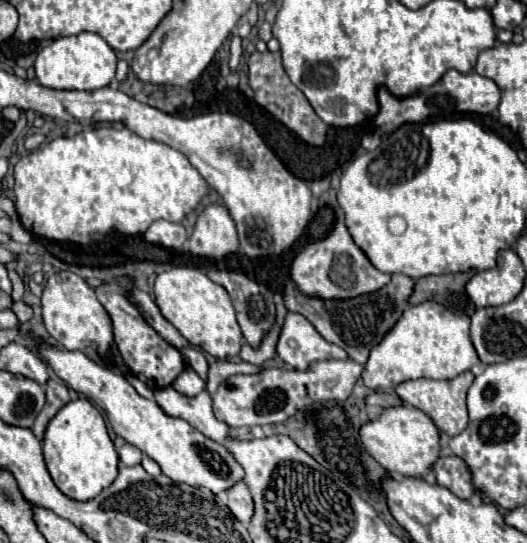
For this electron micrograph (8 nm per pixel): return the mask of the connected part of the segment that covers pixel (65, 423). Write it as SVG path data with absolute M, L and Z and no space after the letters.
M84 397L66 403L54 419L48 423L44 439L42 439L44 461L50 477L56 487L76 499L88 501L94 499L102 489L106 489L118 475L118 455L114 451L114 443L108 437L106 423L100 411Z

